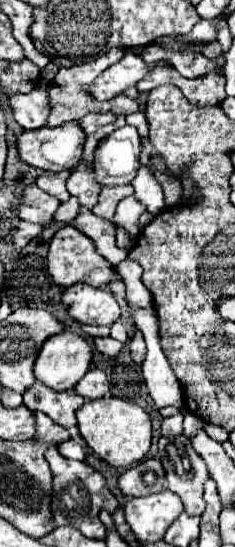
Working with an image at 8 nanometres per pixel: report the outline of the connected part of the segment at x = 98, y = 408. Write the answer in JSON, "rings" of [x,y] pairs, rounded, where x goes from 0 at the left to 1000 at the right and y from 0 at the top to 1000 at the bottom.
{"rings":[[[434,726],[409,733],[366,733],[332,751],[332,784],[374,817],[417,828],[477,854],[545,854],[587,846],[638,821],[647,781],[630,755],[562,733],[528,733],[502,726]]]}

